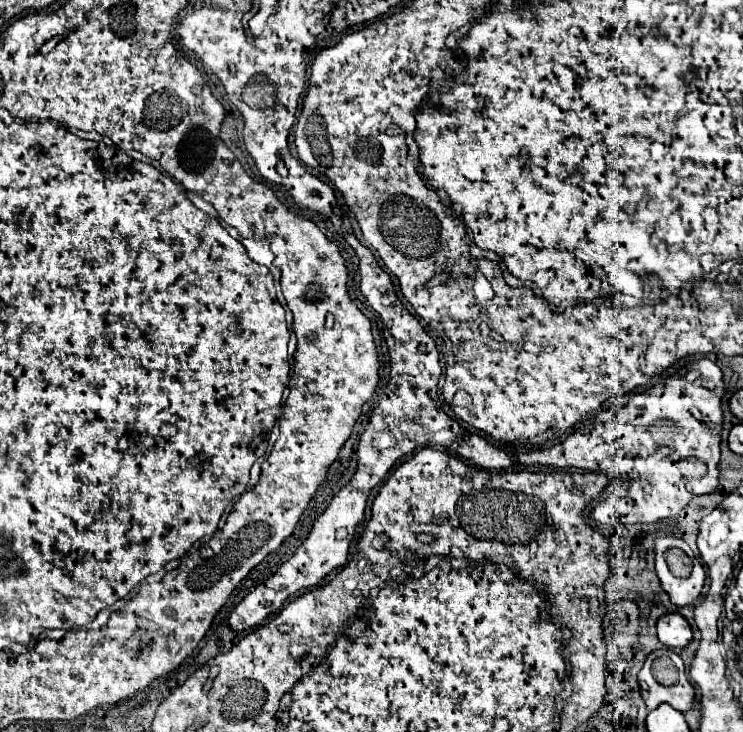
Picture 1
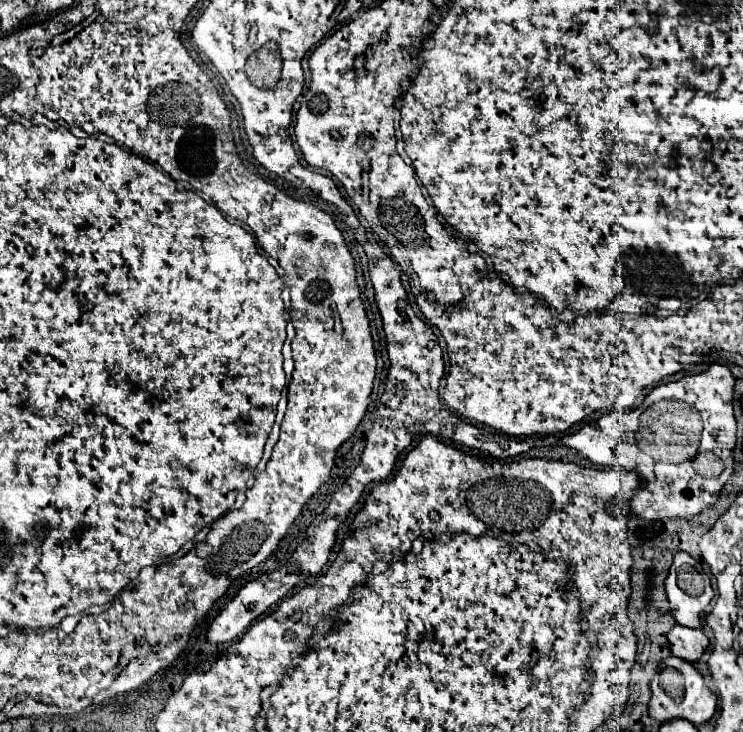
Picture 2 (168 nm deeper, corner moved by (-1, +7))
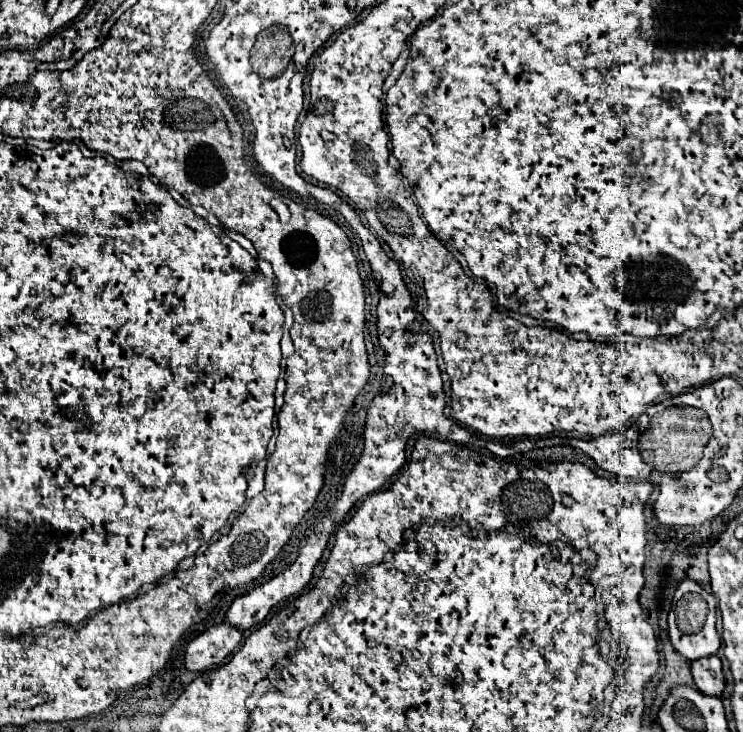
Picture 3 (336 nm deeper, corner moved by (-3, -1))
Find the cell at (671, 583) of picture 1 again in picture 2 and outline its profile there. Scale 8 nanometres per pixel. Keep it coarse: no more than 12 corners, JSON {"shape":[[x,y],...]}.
{"shape":[[677,563],[665,579],[667,597],[677,623],[701,627],[713,589],[707,583],[699,597],[677,585]]}

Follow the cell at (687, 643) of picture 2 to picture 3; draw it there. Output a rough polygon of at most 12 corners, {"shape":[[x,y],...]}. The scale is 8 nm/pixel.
{"shape":[[719,657],[691,665],[695,687],[721,697],[725,677]]}

